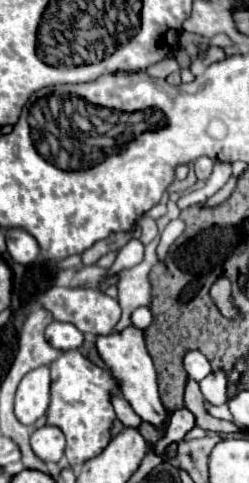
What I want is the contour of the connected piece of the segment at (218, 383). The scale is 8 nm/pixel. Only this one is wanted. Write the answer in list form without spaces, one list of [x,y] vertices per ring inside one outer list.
[[[216,369],[216,371],[212,371],[208,377],[204,377],[204,379],[200,381],[200,389],[202,389],[204,397],[206,397],[210,403],[222,405],[222,403],[228,403],[226,383],[228,383],[228,375],[224,373],[224,369]]]

